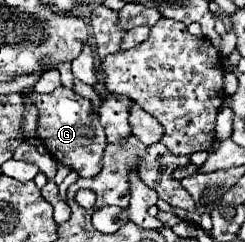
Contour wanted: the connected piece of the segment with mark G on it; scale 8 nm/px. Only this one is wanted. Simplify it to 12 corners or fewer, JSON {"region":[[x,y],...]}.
{"region":[[58,86],[30,94],[38,140],[90,178],[108,146],[92,102]]}

